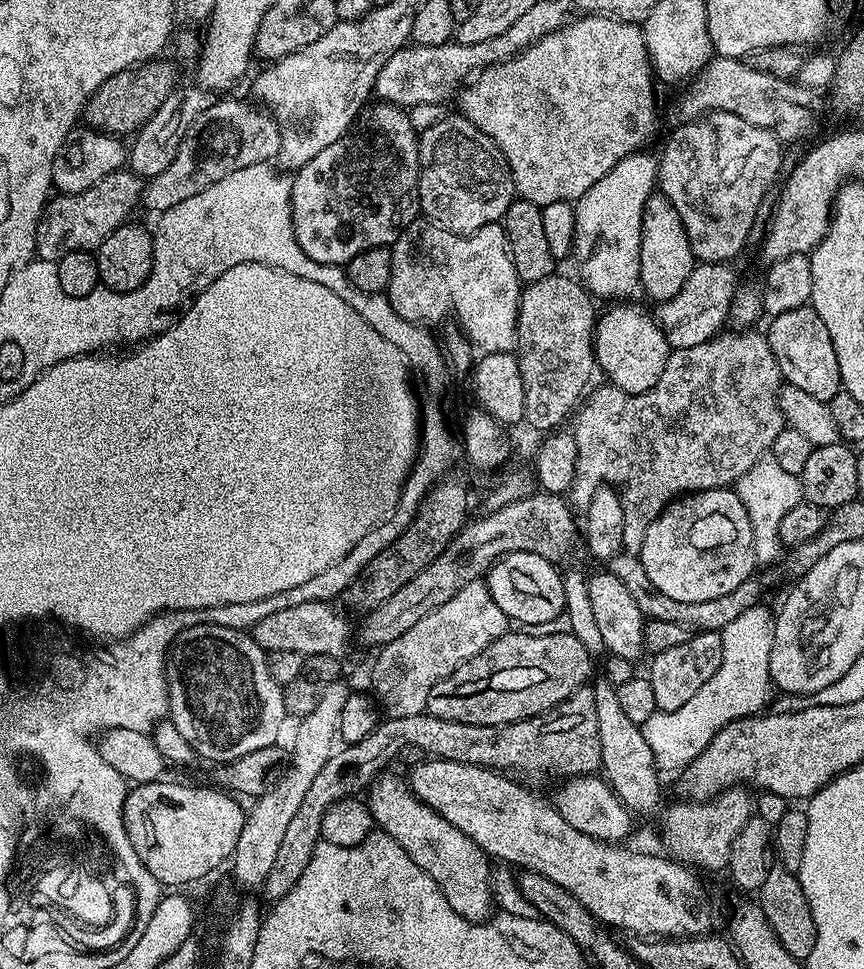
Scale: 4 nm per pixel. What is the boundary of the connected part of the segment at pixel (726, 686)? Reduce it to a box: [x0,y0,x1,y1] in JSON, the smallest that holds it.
[642,603,776,773]

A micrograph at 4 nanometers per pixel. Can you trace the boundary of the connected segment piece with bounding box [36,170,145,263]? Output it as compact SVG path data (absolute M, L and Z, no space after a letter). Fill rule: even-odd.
M117 170L114 174L106 174L102 182L94 182L90 190L51 197L36 224L36 256L55 263L72 252L95 253L102 242L131 217L128 215L141 207L144 186L145 181L133 172Z

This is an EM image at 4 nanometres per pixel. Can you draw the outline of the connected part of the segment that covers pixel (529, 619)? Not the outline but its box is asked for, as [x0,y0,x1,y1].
[486,552,565,626]

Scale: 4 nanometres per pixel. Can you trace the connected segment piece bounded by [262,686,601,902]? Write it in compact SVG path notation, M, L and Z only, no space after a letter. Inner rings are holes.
M585 686L579 688L574 694L567 696L555 710L546 712L543 716L526 718L509 724L495 724L494 726L454 722L446 718L429 716L427 711L410 714L410 718L381 719L376 729L370 734L366 734L366 738L362 738L362 742L337 747L326 762L326 766L322 766L322 770L318 770L314 782L310 782L310 790L306 790L306 798L302 798L297 812L294 813L294 818L289 823L278 849L278 854L274 858L274 866L270 866L270 874L265 878L262 885L262 893L264 892L268 902L281 900L294 886L294 882L298 882L298 878L302 878L302 874L314 854L316 845L321 843L322 818L328 807L339 800L359 797L371 785L372 781L387 769L384 767L391 760L395 761L402 750L406 750L406 746L422 746L424 753L432 758L453 760L463 764L477 764L497 772L515 774L517 777L525 776L525 778L520 778L525 781L534 780L538 784L542 783L543 780L557 780L556 782L560 782L573 776L591 776L601 771L596 694L591 687Z

